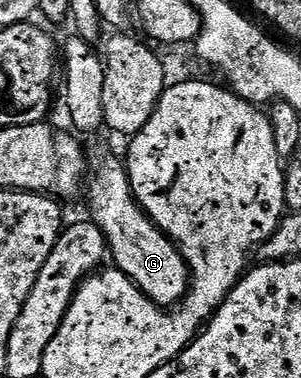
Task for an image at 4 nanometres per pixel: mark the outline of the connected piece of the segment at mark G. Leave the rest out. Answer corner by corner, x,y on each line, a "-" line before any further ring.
110,153
102,154
97,156
96,159
92,158
90,160
89,174
85,179
85,196
87,195
87,203
91,206
90,218
101,229
101,233
107,239
109,255
113,263
115,259
114,266
123,274
129,276
158,307
164,309
174,308
186,295
187,289
191,285
191,272
187,262
184,261
183,254
179,252
178,246
172,243
148,219
147,212
136,203
134,195
131,194
131,179
127,175
124,160

